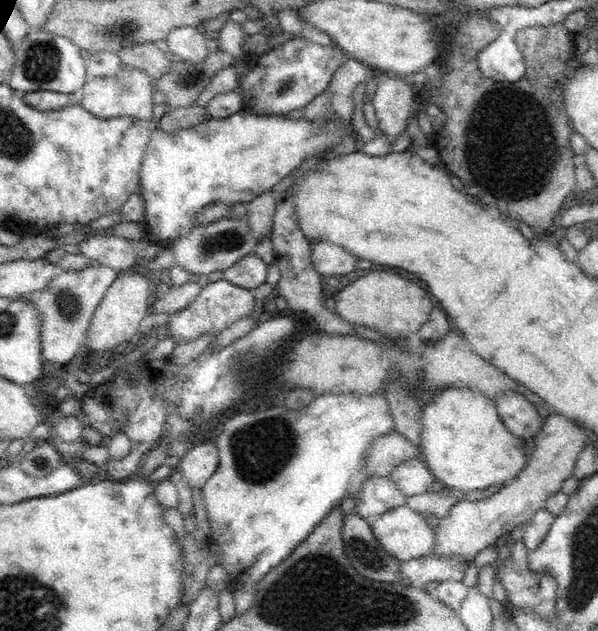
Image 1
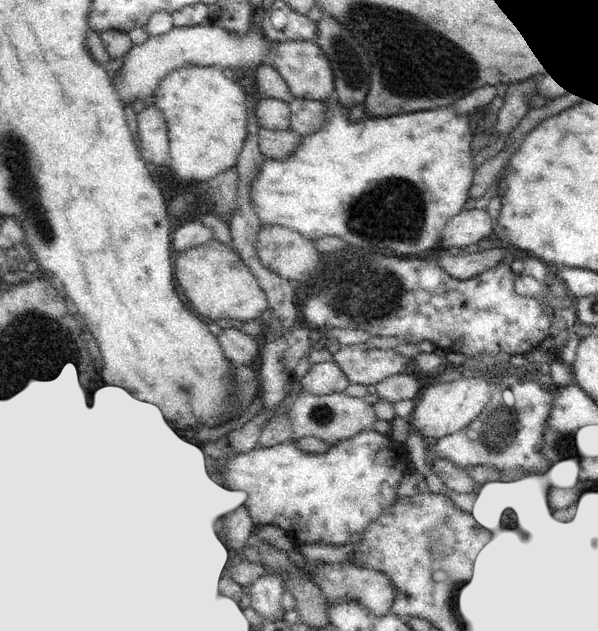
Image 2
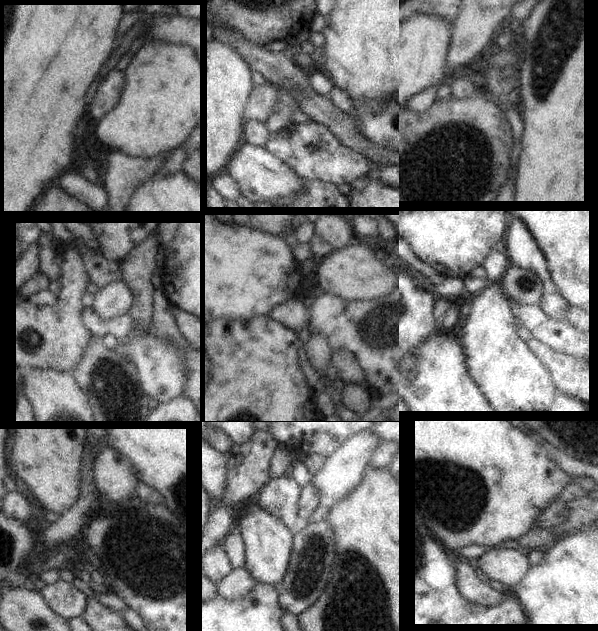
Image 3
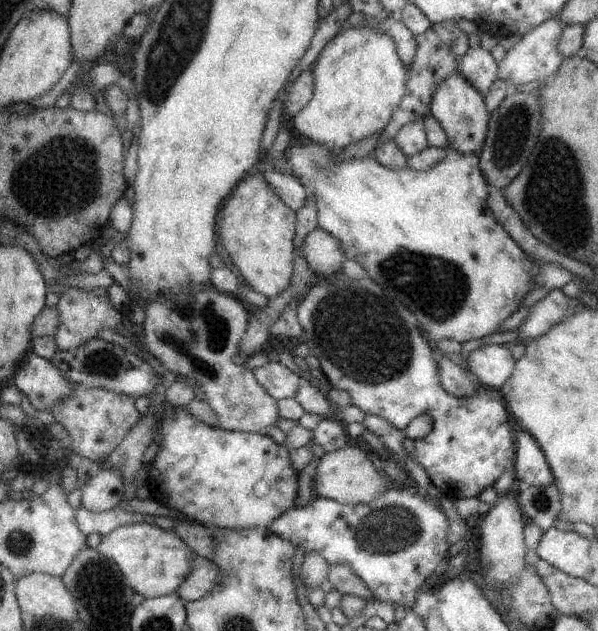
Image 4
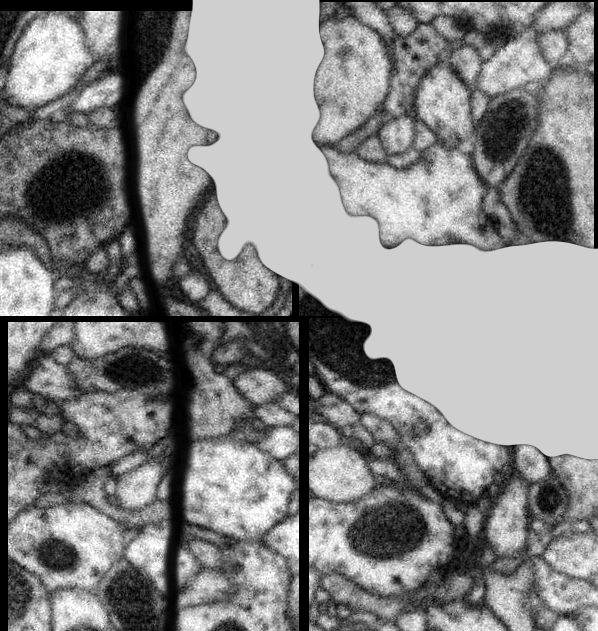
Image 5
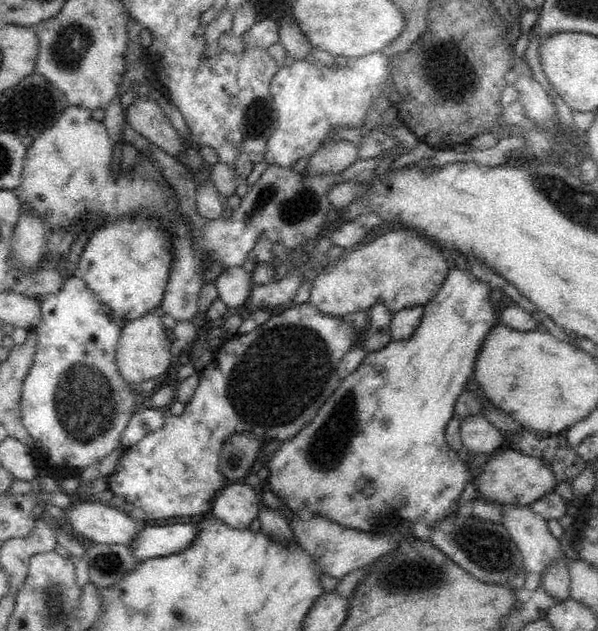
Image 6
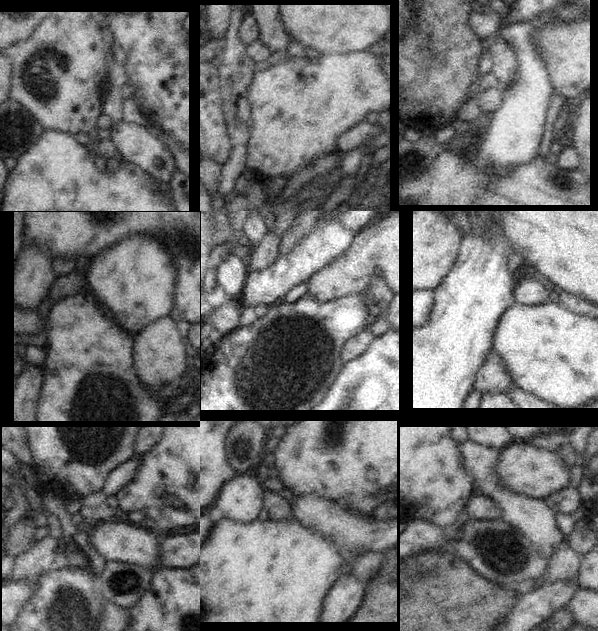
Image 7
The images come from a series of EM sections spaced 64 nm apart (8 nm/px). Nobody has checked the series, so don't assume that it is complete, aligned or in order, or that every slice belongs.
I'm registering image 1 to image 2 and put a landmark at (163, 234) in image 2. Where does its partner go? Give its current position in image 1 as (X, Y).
(457, 323)

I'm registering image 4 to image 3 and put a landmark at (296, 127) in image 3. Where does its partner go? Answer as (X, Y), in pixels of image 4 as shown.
(89, 341)

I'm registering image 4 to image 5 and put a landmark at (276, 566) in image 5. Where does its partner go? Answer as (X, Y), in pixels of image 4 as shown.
(283, 560)

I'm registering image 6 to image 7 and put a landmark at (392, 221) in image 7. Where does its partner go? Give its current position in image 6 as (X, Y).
(394, 236)

